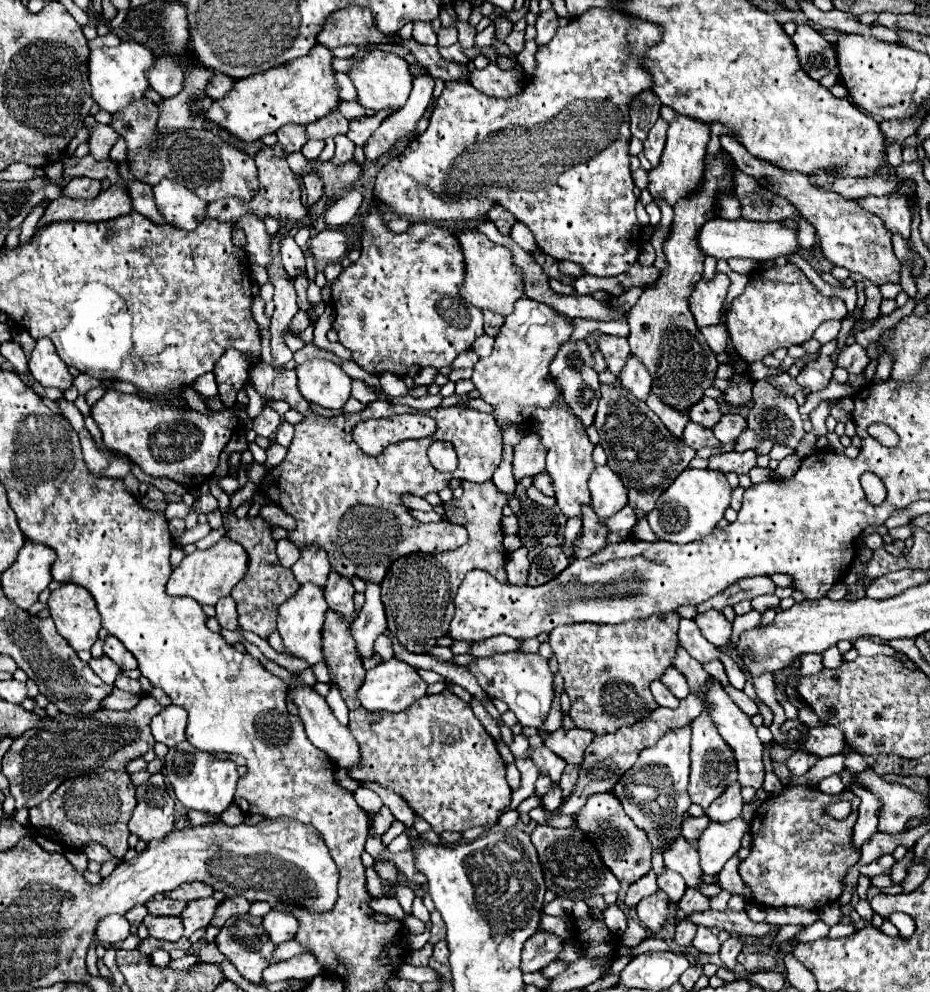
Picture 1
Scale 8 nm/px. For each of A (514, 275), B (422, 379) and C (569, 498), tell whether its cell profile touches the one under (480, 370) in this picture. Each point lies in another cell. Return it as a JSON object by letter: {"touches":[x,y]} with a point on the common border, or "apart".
{"A":{"touches":[514,305]},"B":"apart","C":{"touches":[544,408]}}

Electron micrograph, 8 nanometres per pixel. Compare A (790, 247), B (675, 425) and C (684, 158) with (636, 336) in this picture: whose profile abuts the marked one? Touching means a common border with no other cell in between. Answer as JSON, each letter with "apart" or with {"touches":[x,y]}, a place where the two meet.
{"A":{"touches":[696,236]},"B":{"touches":[667,404]},"C":{"touches":[699,188]}}

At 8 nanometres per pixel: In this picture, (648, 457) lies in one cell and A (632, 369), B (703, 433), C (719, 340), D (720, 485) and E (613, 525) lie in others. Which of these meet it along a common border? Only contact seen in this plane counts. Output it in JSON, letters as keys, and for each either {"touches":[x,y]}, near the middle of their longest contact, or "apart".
{"A":{"touches":[628,391]},"B":{"touches":[687,444]},"C":"apart","D":{"touches":[666,489]},"E":{"touches":[634,510]}}

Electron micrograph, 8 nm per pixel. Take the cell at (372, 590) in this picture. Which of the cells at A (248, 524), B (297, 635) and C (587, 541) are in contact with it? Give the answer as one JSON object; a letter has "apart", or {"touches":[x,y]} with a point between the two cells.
{"A":"apart","B":"apart","C":"apart"}

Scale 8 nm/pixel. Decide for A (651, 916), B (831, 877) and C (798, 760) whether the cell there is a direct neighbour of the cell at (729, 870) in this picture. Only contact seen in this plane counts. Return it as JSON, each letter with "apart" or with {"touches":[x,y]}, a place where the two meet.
{"A":"apart","B":{"touches":[743,881]},"C":"apart"}

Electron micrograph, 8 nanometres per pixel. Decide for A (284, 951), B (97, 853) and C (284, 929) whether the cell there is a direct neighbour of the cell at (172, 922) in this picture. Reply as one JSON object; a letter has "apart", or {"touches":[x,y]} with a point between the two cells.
{"A":"apart","B":"apart","C":"apart"}

